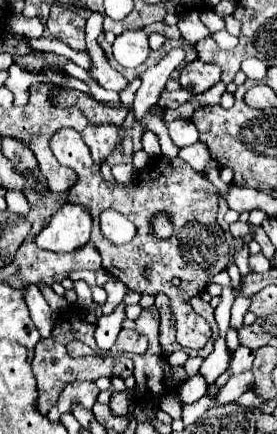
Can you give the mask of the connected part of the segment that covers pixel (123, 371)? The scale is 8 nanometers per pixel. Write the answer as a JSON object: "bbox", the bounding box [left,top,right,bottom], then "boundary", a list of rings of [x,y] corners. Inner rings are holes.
{"bbox":[32,311,134,415],"boundary":[[[76,311],[60,315],[58,325],[52,331],[50,339],[42,339],[36,345],[36,353],[34,353],[34,361],[32,361],[32,369],[38,381],[38,409],[42,415],[48,413],[48,409],[58,401],[58,393],[62,391],[62,387],[70,381],[76,379],[86,379],[86,381],[96,381],[98,377],[122,377],[126,379],[128,375],[132,375],[134,365],[132,359],[126,355],[120,357],[110,357],[110,355],[94,355],[94,357],[78,357],[72,359],[66,355],[66,345],[70,341],[70,319],[80,319],[80,315]]]}

